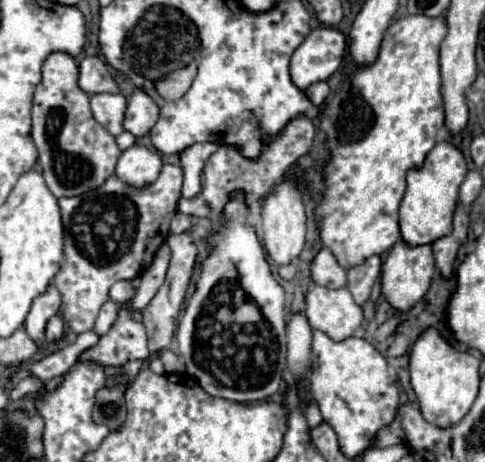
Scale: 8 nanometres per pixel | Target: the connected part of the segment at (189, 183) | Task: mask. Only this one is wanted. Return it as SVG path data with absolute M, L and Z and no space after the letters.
M200 142L194 144L186 150L180 152L180 162L182 162L182 170L184 170L184 186L182 186L182 196L184 198L194 198L200 192L200 172L204 162L208 160L210 154L214 154L214 150L218 150L220 144L216 142Z

